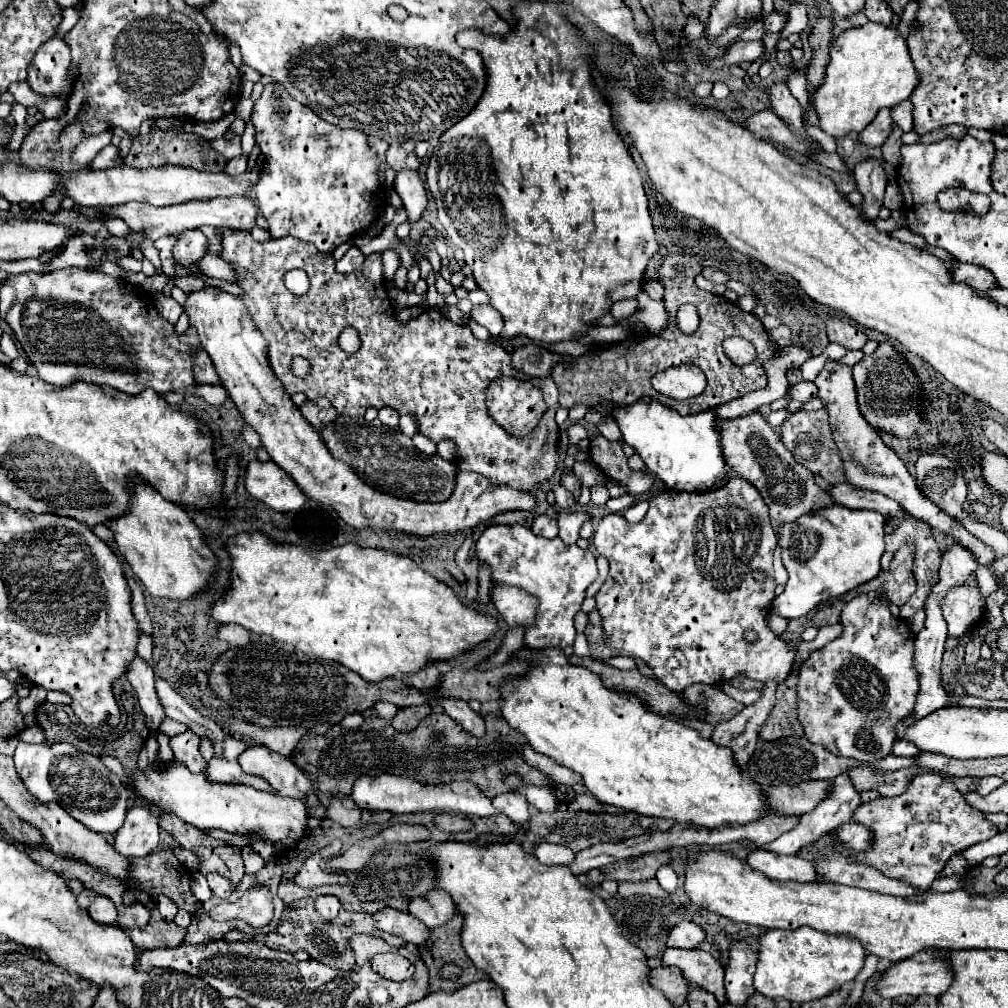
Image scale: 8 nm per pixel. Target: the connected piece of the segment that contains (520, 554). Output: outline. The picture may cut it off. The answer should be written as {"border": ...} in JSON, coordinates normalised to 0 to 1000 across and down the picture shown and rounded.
{"border":[[[485,520],[475,536],[473,536],[473,554],[475,558],[483,560],[487,563],[489,575],[495,577],[503,577],[509,581],[515,581],[519,585],[523,585],[525,589],[529,589],[531,593],[535,593],[535,605],[533,605],[533,615],[529,621],[521,623],[521,639],[527,643],[563,643],[568,639],[570,635],[570,621],[568,621],[568,611],[576,605],[576,597],[580,593],[580,585],[582,581],[592,573],[592,560],[590,560],[590,550],[582,544],[576,546],[572,540],[563,542],[557,534],[545,536],[539,532],[529,530],[525,524],[517,522],[517,520]]]}

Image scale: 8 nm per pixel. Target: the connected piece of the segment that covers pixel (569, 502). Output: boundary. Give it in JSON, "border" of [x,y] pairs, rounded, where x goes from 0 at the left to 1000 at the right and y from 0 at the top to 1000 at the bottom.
{"border":[[[551,482],[551,486],[549,486],[549,490],[551,490],[551,498],[553,498],[553,502],[557,502],[559,506],[564,506],[564,504],[568,504],[572,498],[570,498],[570,494],[566,492],[566,488],[561,484],[561,482]]]}

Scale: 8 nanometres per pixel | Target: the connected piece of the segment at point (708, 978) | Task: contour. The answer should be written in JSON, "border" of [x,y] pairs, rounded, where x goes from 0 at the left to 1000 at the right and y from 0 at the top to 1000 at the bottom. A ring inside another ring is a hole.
{"border":[[[662,940],[658,946],[658,956],[676,960],[686,978],[695,978],[697,982],[705,984],[713,996],[721,996],[721,986],[717,978],[719,958],[703,944]]]}

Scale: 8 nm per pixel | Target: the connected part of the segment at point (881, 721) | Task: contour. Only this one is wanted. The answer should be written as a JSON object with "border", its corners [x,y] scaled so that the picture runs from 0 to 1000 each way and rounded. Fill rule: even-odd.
{"border":[[[858,587],[848,591],[836,601],[832,617],[836,619],[834,631],[818,639],[814,645],[805,647],[795,661],[791,679],[793,716],[807,738],[814,738],[830,750],[866,758],[884,748],[890,734],[888,718],[892,712],[906,706],[908,700],[908,690],[912,687],[912,667],[906,659],[908,629],[896,615],[882,607],[882,593],[878,587]]]}

